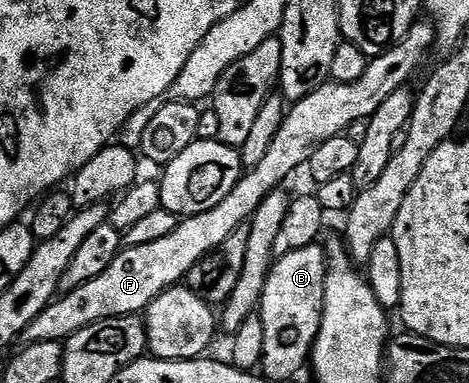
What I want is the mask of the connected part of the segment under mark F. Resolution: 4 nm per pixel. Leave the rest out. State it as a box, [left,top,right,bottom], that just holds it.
[21,22,436,344]

